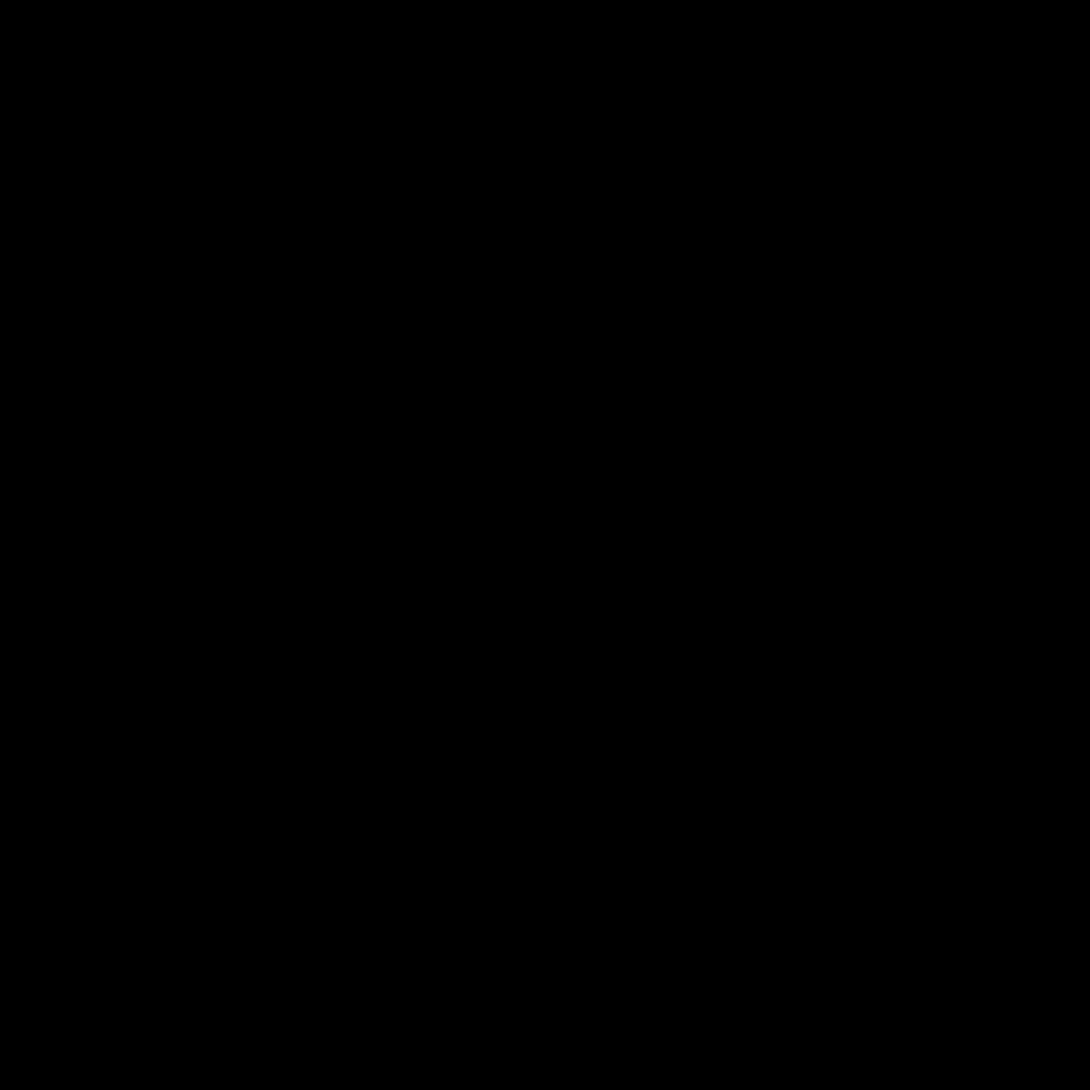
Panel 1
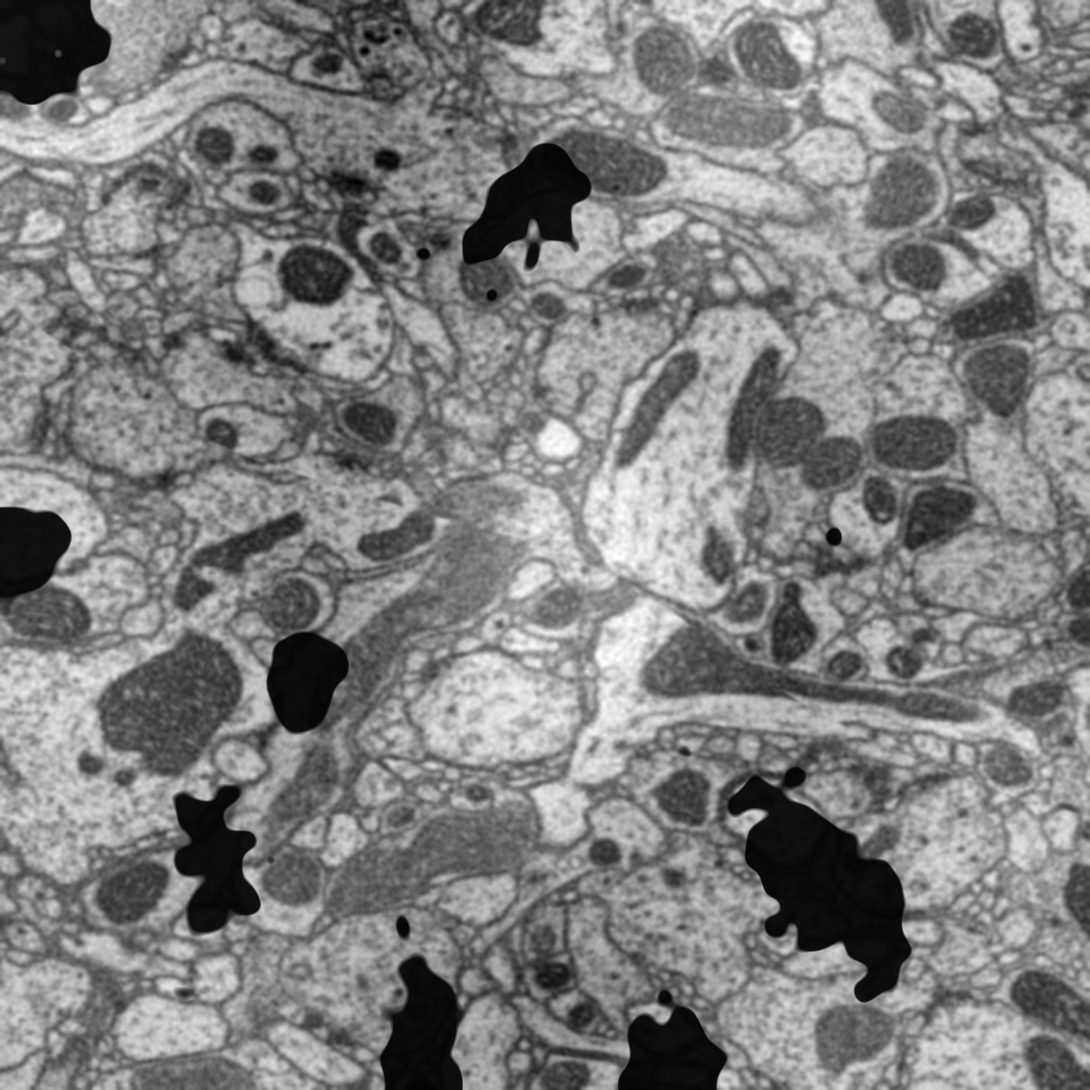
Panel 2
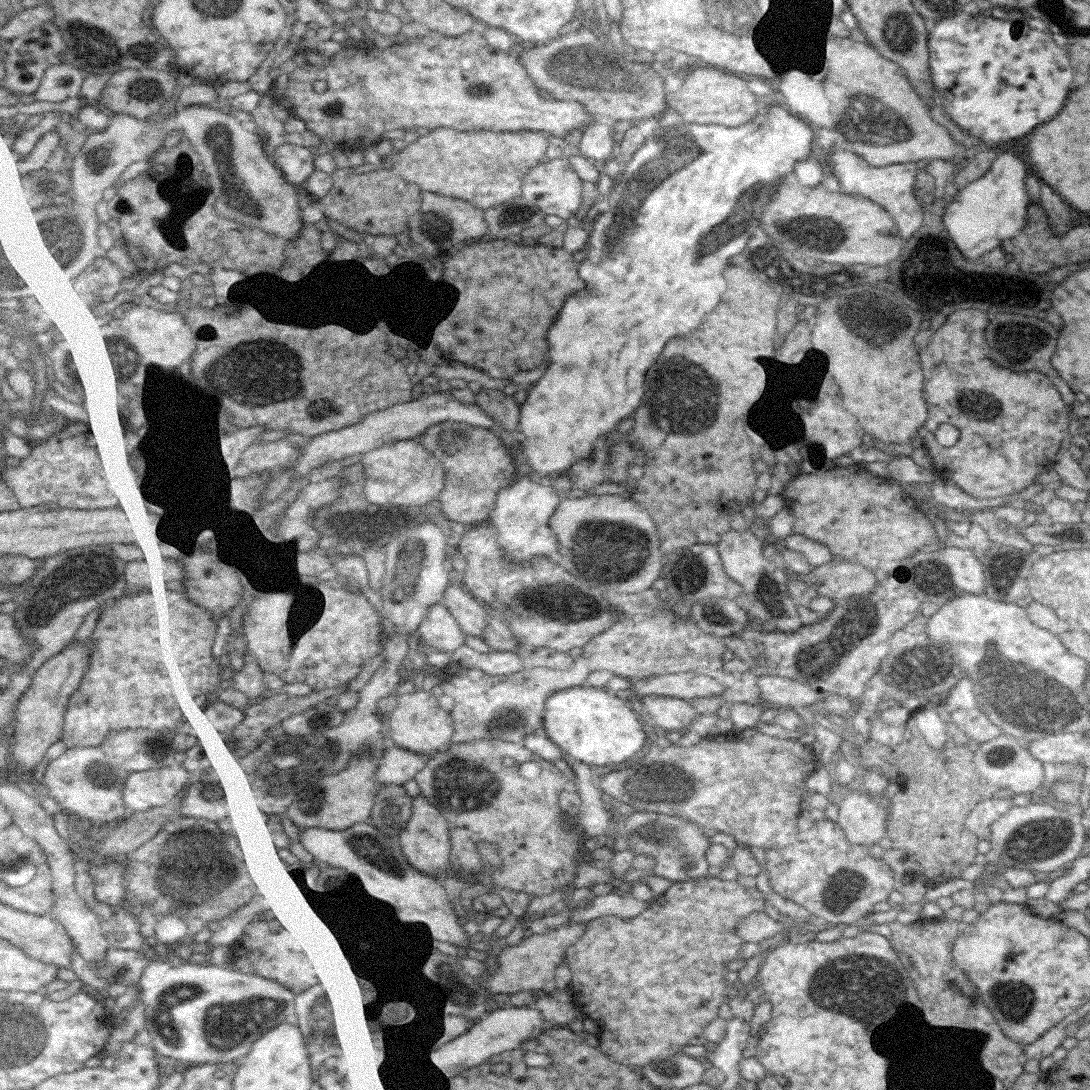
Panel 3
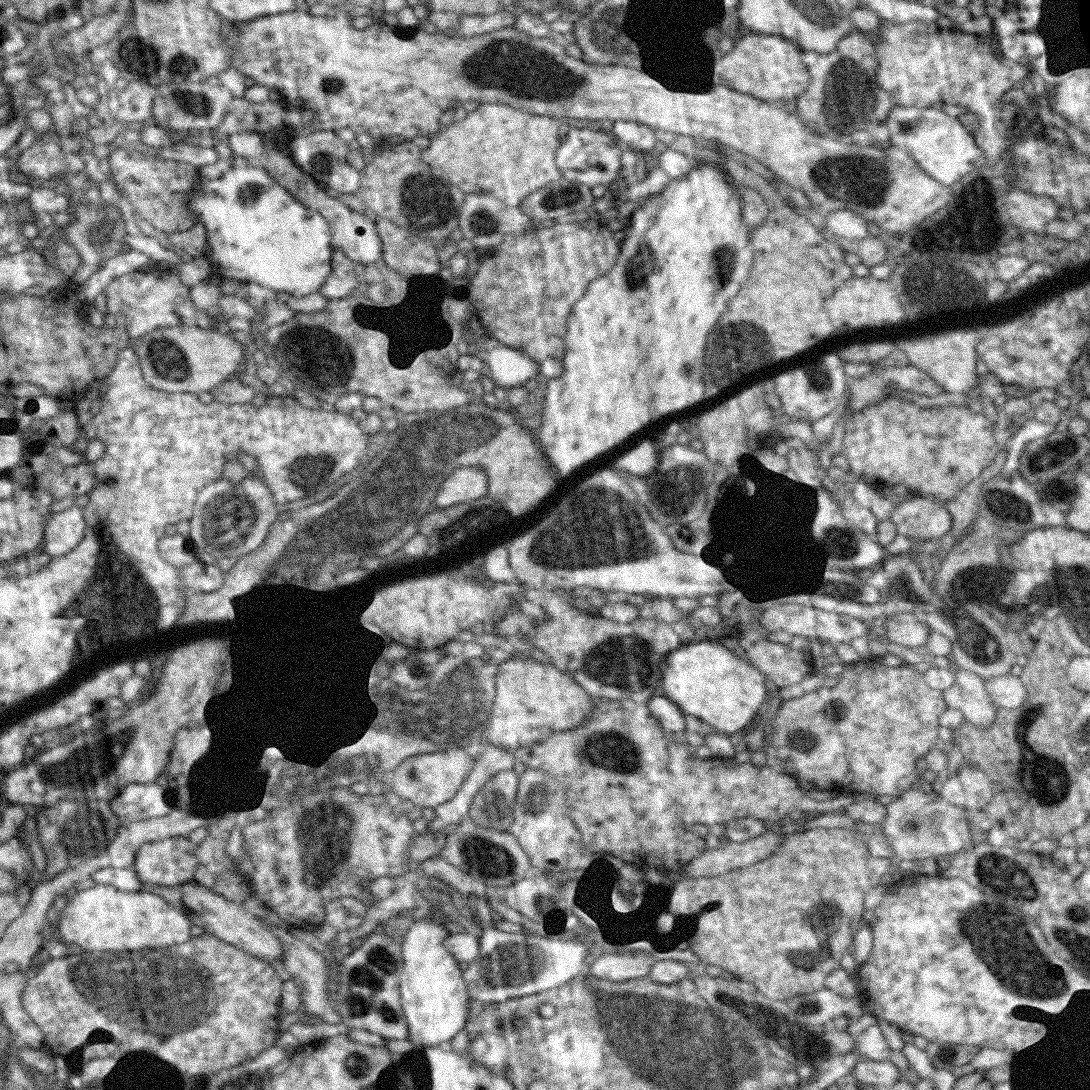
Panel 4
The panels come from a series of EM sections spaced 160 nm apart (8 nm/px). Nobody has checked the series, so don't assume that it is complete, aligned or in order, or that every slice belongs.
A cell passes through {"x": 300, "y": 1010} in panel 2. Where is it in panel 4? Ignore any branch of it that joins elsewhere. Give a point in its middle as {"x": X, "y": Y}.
{"x": 216, "y": 873}

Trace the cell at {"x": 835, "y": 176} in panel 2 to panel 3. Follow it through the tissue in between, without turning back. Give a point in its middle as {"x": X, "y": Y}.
{"x": 708, "y": 98}

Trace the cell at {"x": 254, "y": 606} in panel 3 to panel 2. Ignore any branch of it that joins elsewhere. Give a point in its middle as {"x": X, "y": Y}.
{"x": 483, "y": 709}

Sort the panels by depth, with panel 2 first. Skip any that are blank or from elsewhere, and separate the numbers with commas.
2, 4, 3

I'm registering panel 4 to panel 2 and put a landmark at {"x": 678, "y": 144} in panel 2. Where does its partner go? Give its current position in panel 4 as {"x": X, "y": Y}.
{"x": 620, "y": 59}

